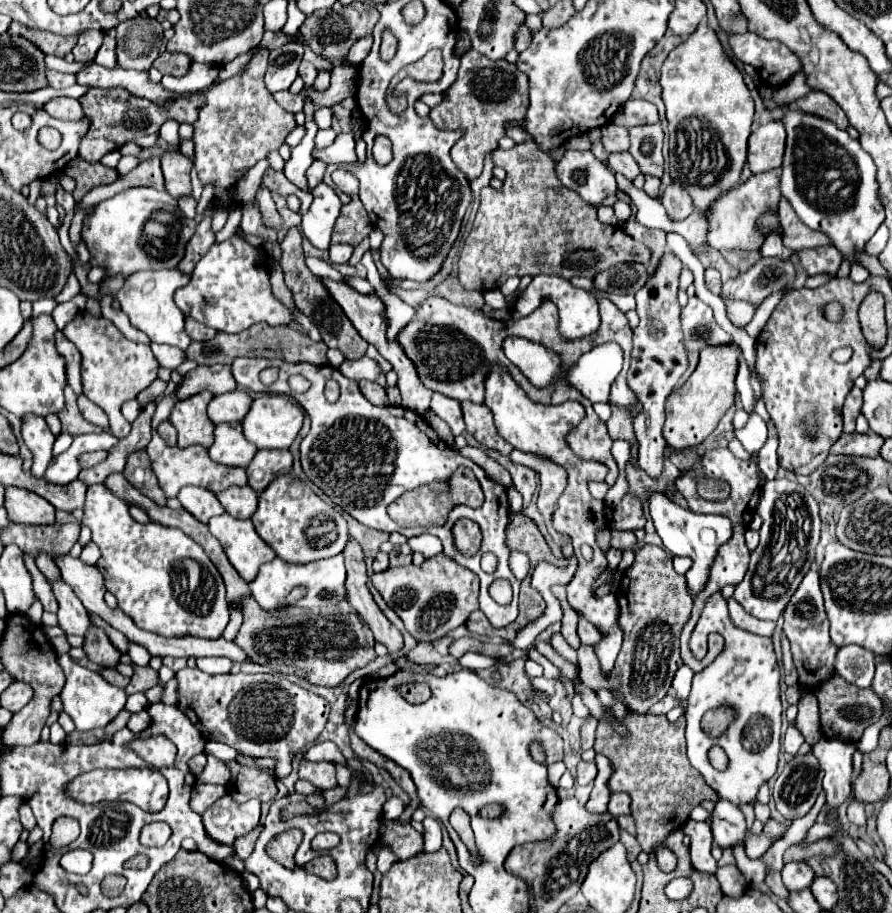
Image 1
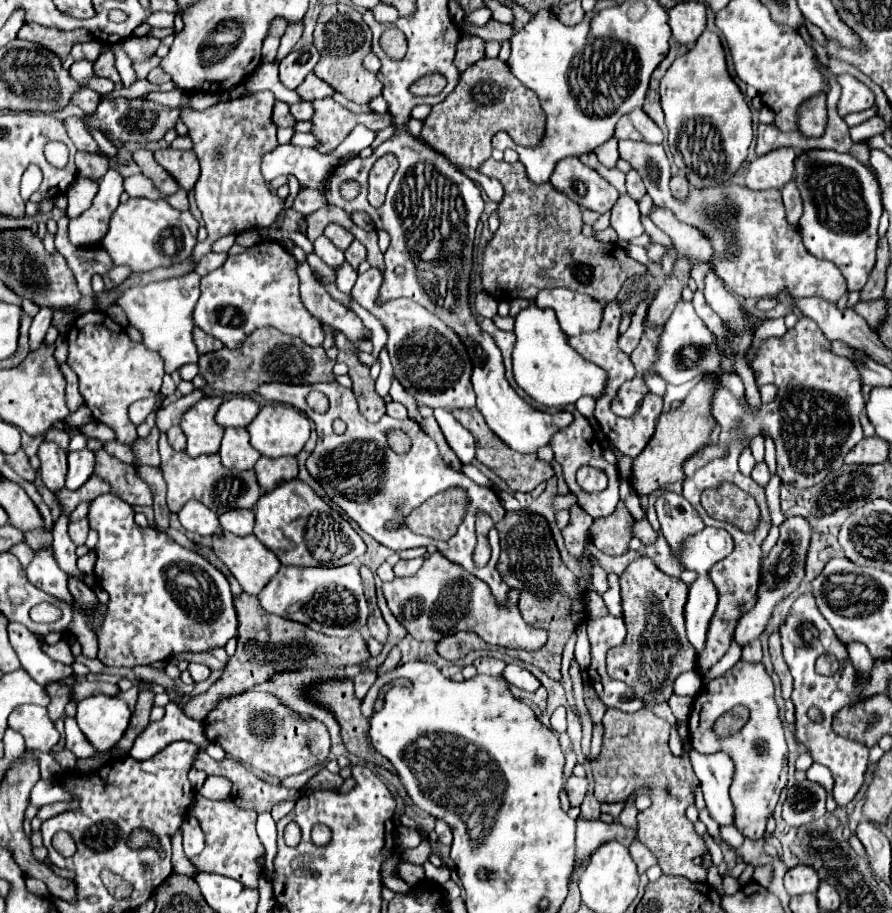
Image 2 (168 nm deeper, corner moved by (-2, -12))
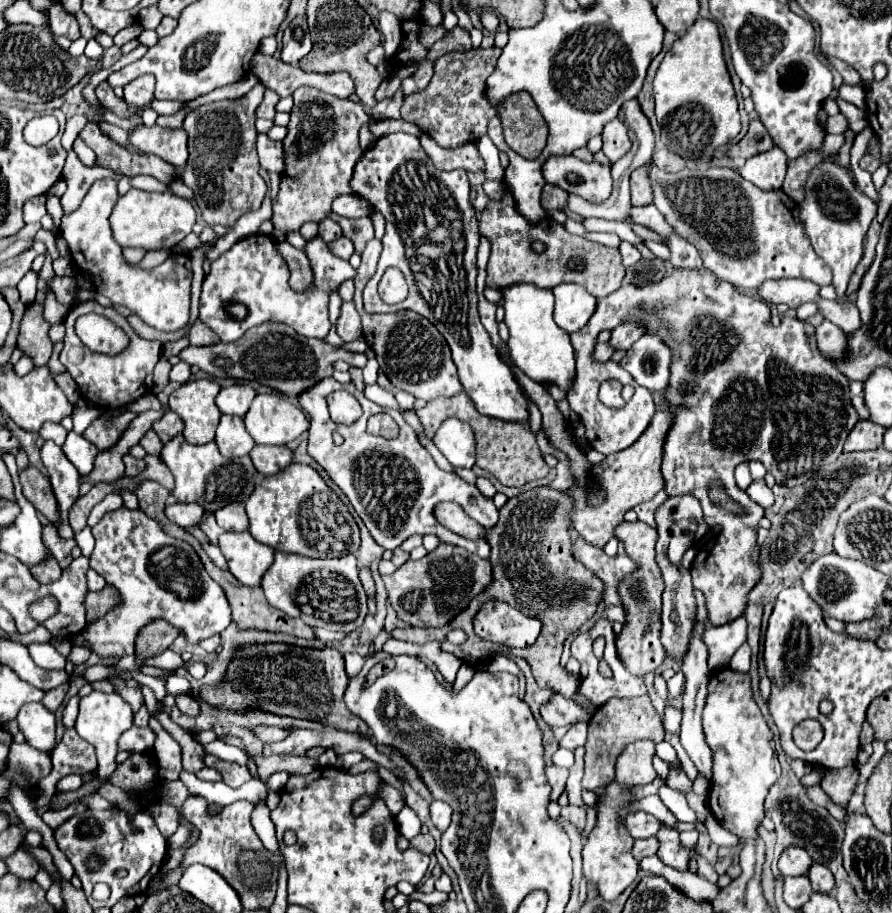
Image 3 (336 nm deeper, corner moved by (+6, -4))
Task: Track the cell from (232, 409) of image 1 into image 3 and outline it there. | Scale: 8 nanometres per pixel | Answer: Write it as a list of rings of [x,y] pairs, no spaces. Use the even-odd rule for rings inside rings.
[[[232,384],[228,388],[222,388],[216,396],[216,406],[222,414],[236,414],[244,416],[250,408],[250,402],[254,400],[256,392],[248,384]]]

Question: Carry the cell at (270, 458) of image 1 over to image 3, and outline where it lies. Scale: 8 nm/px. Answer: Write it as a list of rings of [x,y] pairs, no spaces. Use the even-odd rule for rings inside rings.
[[[254,446],[250,458],[260,474],[270,476],[292,464],[292,450],[286,446]]]

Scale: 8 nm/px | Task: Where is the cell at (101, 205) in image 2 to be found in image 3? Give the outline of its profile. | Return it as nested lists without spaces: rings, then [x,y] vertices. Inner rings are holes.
[[[96,180],[84,196],[80,208],[68,216],[62,216],[60,234],[70,246],[72,262],[78,270],[86,270],[94,276],[94,286],[98,292],[114,304],[130,308],[148,326],[162,332],[178,332],[186,328],[190,320],[190,258],[184,254],[170,254],[166,262],[152,270],[128,266],[122,258],[122,248],[112,240],[112,230],[108,224],[108,216],[116,200],[116,180]]]

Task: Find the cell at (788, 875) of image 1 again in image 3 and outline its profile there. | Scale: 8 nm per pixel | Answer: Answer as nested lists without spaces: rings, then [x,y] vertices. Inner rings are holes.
[[[788,846],[778,860],[778,870],[782,876],[804,876],[810,870],[812,858],[800,846]]]

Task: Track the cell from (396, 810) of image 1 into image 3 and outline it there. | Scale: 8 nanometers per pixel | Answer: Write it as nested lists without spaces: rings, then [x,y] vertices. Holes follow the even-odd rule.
[[[404,806],[404,808],[400,810],[400,814],[396,816],[396,826],[398,826],[398,832],[400,832],[406,840],[410,840],[414,834],[420,832],[420,826],[422,826],[422,824],[420,824],[416,812],[414,812],[410,806]]]

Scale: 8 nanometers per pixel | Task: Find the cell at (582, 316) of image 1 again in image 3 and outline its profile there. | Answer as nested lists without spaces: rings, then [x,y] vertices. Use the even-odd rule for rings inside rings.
[[[558,284],[552,292],[556,298],[554,320],[568,334],[580,330],[596,310],[596,298],[580,284]]]

